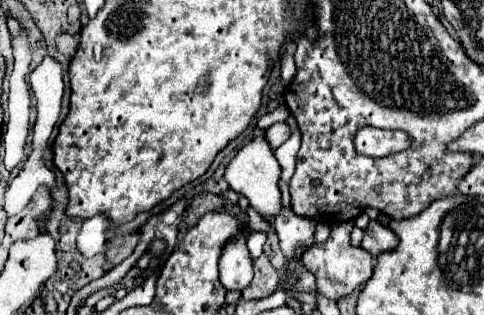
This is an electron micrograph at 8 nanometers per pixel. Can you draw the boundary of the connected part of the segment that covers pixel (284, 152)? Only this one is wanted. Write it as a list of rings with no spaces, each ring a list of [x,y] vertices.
[[[288,116],[286,122],[288,122],[292,134],[290,134],[290,138],[288,138],[282,146],[278,146],[278,148],[274,150],[274,154],[276,154],[276,158],[278,158],[280,166],[282,166],[282,182],[290,184],[290,180],[292,180],[292,176],[294,176],[296,152],[298,152],[298,148],[300,148],[300,130],[298,130],[298,124],[296,124],[294,116]]]

